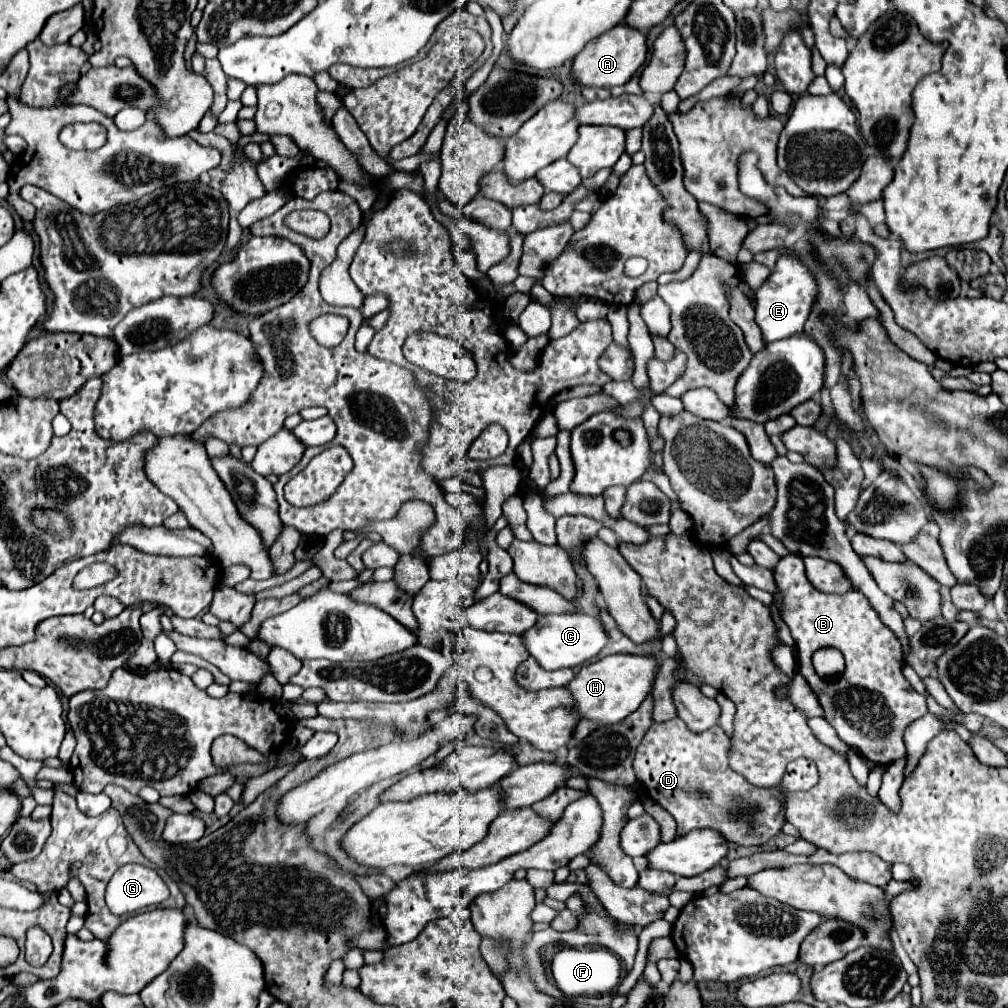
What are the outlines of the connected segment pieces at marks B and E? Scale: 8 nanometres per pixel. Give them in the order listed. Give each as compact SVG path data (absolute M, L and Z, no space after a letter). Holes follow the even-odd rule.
M800 555L782 557L774 567L774 581L780 595L780 615L796 641L800 675L816 693L826 721L862 757L872 761L904 759L904 729L926 715L926 697L916 693L902 673L904 661L896 635L880 621L866 595L854 589L844 595L826 595L814 589L804 575ZM820 647L838 647L842 651L846 659L842 675L824 681L814 671L812 653Z
M780 257L772 275L756 291L756 323L762 331L764 343L774 343L802 333L802 327L810 315L816 297L816 281L810 271L796 257Z

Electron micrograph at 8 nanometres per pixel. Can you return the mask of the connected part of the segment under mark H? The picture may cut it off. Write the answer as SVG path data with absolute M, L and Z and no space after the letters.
M610 655L600 661L584 665L574 679L566 685L574 699L574 715L580 719L590 719L598 725L620 723L632 711L640 707L640 703L650 693L650 683L654 675L654 659L650 657L636 657L636 655Z

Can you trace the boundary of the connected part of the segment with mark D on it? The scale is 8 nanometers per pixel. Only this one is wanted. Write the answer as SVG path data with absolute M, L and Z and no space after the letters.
M678 717L672 719L672 721L666 721L666 723L654 723L650 727L650 731L644 735L642 743L638 745L638 751L636 751L636 757L634 757L636 777L646 787L648 795L676 819L680 837L686 835L692 829L706 829L708 827L708 829L718 831L726 841L734 839L736 845L744 845L742 837L728 837L728 829L722 831L722 811L730 811L730 805L736 799L742 799L742 803L746 803L746 805L782 805L780 799L784 799L786 793L808 790L818 781L816 765L808 759L796 759L786 767L786 773L784 773L780 785L774 785L774 787L768 787L768 789L754 787L754 785L746 783L746 779L742 779L742 775L738 775L736 771L732 771L728 767L726 749L728 749L728 735L722 729L708 729L704 733L692 733L682 723L682 719L678 719Z

